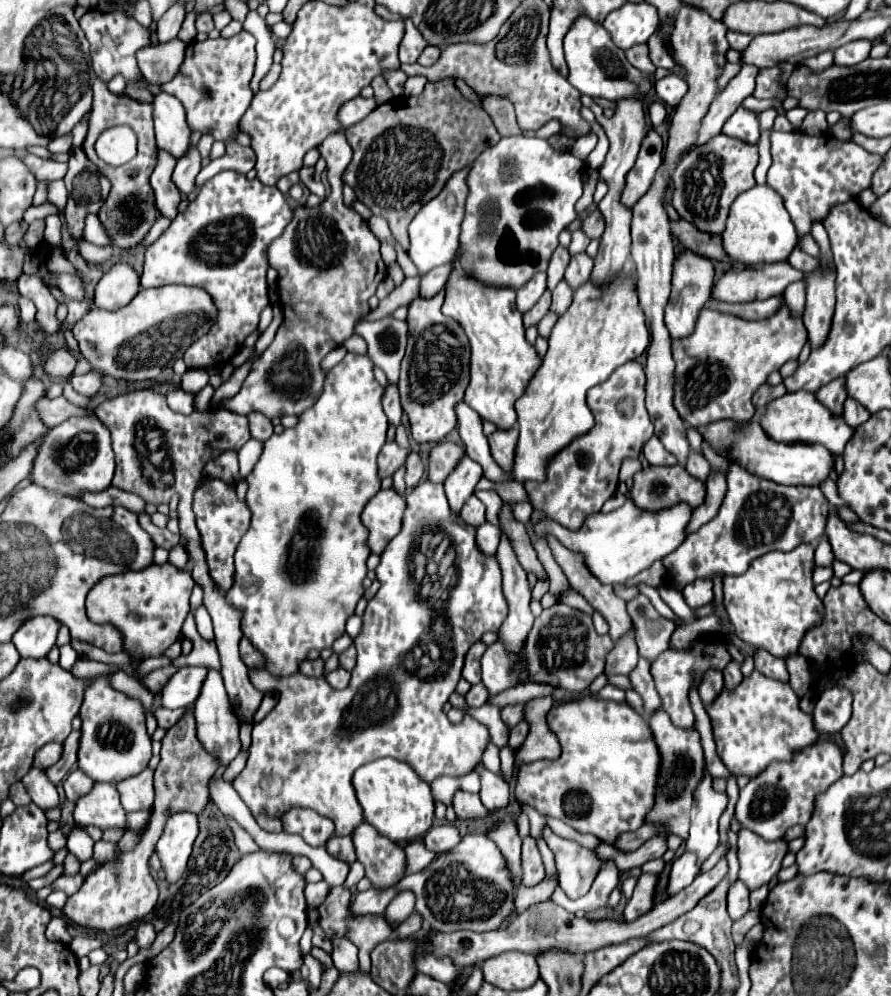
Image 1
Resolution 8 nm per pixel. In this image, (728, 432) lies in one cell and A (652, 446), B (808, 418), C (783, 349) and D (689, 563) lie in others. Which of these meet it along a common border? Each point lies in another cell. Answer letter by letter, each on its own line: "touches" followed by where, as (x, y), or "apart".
A: apart
B: touches (795, 442)
C: touches (724, 420)
D: touches (771, 479)

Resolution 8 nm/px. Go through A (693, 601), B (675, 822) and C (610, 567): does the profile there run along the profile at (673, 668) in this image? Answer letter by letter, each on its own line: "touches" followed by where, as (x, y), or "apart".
A: apart
B: touches (672, 722)
C: apart

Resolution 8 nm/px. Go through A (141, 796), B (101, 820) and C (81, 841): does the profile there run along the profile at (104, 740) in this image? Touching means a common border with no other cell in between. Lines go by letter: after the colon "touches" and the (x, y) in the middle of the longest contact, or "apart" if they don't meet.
A: touches (132, 776)
B: touches (107, 782)
C: apart

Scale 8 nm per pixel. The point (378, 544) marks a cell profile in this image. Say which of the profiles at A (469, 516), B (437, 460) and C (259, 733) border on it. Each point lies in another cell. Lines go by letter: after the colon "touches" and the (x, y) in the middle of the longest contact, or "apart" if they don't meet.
A: apart
B: apart
C: touches (401, 525)

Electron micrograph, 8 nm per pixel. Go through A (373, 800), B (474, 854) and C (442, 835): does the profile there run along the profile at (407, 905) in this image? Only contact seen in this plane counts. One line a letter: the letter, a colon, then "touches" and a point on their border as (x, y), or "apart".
A: apart
B: touches (400, 893)
C: apart

